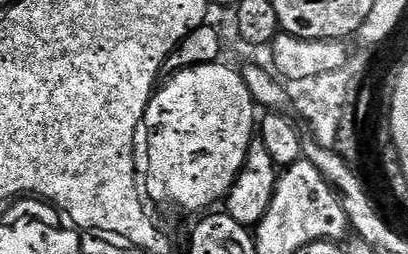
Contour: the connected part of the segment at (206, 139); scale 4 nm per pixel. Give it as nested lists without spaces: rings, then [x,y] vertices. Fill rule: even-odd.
[[[224,61],[203,63],[167,76],[153,90],[152,100],[144,111],[142,131],[148,134],[147,198],[156,203],[169,203],[180,211],[204,213],[227,196],[243,167],[248,146],[258,131],[258,108],[239,70],[227,67]]]

